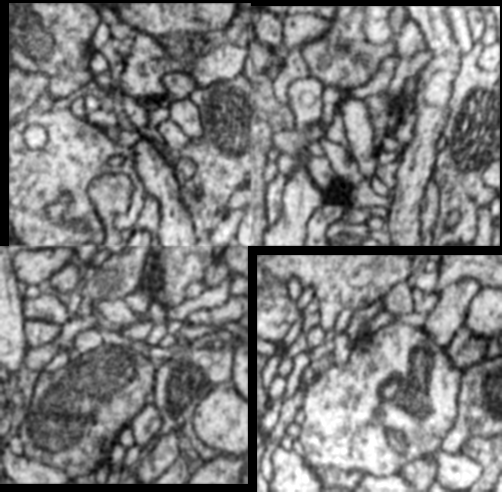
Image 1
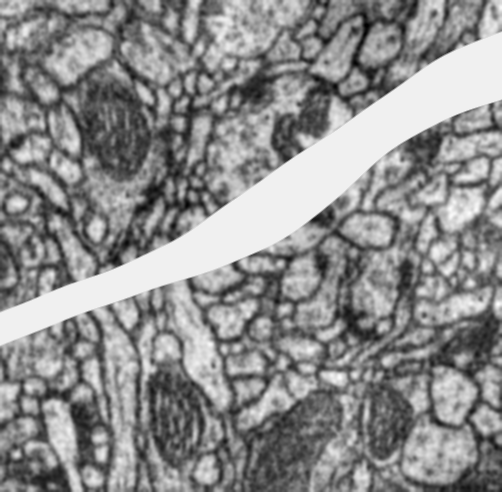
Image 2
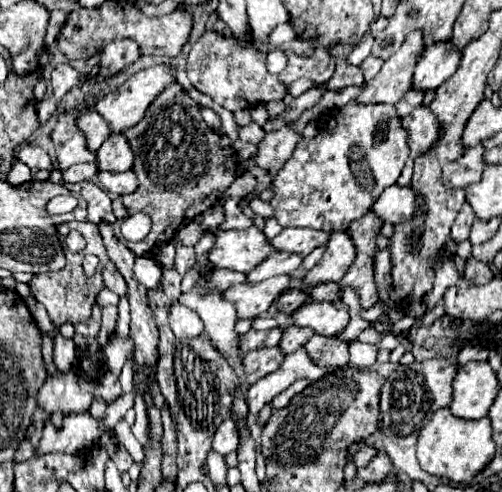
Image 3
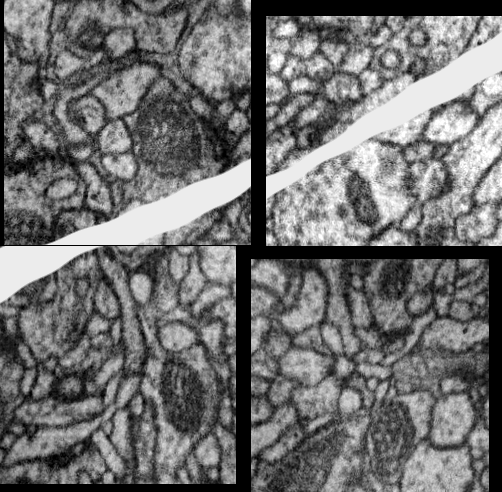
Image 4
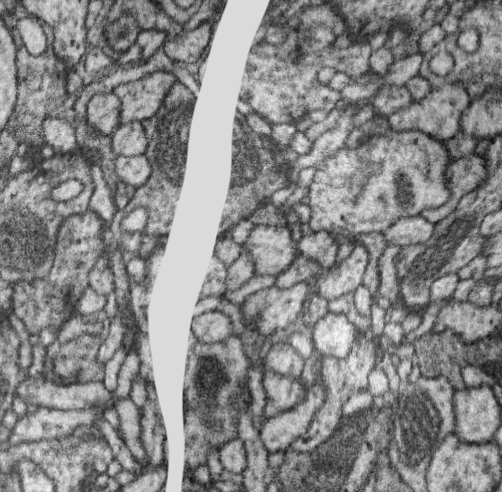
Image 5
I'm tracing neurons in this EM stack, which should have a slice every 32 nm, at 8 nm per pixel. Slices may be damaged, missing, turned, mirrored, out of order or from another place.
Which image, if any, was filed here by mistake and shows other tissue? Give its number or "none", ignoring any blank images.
none

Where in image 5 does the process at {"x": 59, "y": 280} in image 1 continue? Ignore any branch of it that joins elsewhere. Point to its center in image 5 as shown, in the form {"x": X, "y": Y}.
{"x": 316, "y": 307}

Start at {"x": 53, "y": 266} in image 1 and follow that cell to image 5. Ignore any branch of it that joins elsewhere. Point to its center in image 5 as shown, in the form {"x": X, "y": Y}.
{"x": 271, "y": 309}

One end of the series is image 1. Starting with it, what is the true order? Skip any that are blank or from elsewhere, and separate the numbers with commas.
1, 2, 3, 4, 5

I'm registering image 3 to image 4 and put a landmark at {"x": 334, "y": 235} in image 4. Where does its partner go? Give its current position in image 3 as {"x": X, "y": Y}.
{"x": 336, "y": 203}

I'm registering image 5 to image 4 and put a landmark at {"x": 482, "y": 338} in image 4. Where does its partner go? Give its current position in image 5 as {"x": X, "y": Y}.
{"x": 497, "y": 324}

